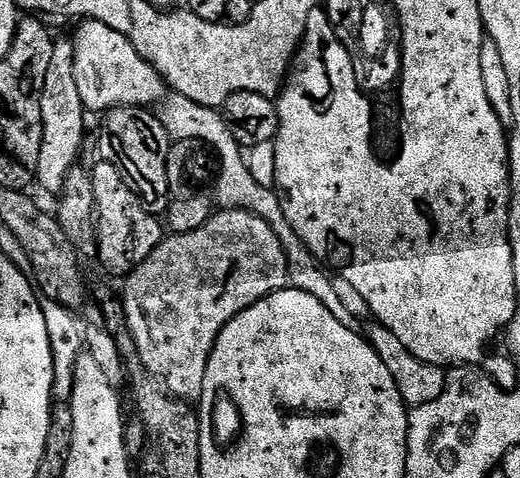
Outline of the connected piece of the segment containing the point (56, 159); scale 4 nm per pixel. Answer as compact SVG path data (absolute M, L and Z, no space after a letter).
M56 39L54 57L50 70L46 72L46 85L42 85L42 143L38 153L38 169L35 182L41 183L48 191L63 192L68 174L80 155L84 143L84 118L86 112L82 97L78 97L78 85L74 82L74 49L69 40Z

